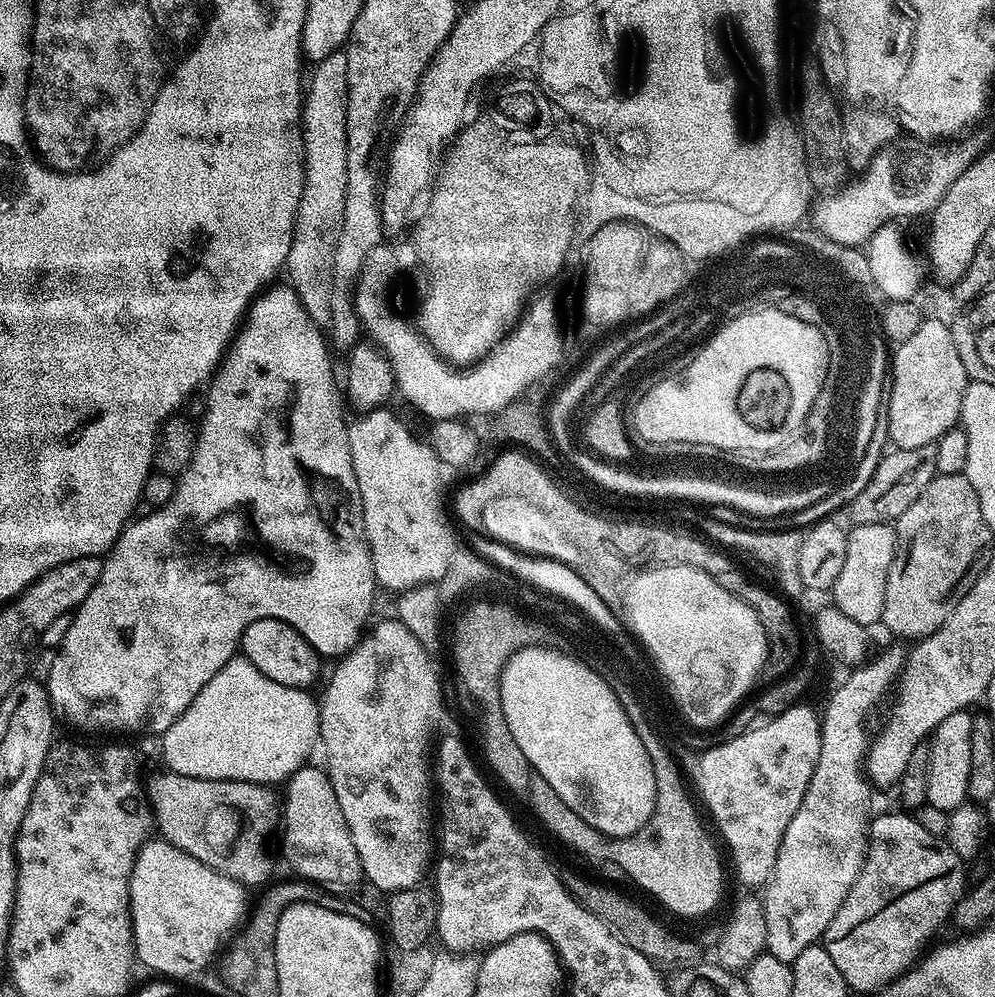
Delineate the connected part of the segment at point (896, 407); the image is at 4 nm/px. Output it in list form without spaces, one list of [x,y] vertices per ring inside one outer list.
[[[929,318],[921,319],[918,330],[914,330],[911,338],[906,338],[896,349],[890,360],[890,390],[887,400],[890,402],[890,434],[889,441],[895,447],[914,450],[914,446],[935,444],[942,434],[951,428],[957,427],[961,419],[963,394],[967,390],[969,378],[962,361],[958,358],[958,351],[954,346],[954,339],[948,329],[947,323]]]

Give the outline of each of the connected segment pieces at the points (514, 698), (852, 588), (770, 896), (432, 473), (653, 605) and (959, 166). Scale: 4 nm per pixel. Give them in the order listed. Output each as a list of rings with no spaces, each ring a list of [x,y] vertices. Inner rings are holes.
[[[552,646],[545,648],[521,648],[519,652],[508,660],[508,665],[504,668],[504,673],[500,679],[500,701],[506,722],[510,726],[510,734],[514,734],[514,742],[518,742],[522,754],[526,754],[528,763],[532,766],[532,771],[539,779],[544,780],[578,814],[591,828],[596,828],[603,836],[613,838],[623,838],[641,832],[647,825],[644,823],[644,816],[652,816],[656,809],[656,779],[654,778],[654,766],[650,762],[650,754],[640,737],[632,731],[630,719],[626,716],[626,710],[614,694],[611,686],[600,676],[600,674],[587,663],[585,665],[580,660],[575,660],[572,656],[563,656],[560,652],[555,652]]]
[[[857,523],[849,527],[846,562],[842,565],[842,574],[838,574],[838,582],[830,590],[830,596],[836,599],[833,600],[835,607],[840,608],[846,618],[854,618],[854,622],[865,626],[879,625],[883,621],[886,574],[890,574],[895,553],[896,529],[892,524]]]
[[[900,642],[892,643],[896,644],[890,645],[877,656],[875,653],[867,662],[853,667],[849,671],[852,673],[833,690],[828,705],[822,708],[820,757],[814,766],[810,786],[802,798],[802,806],[798,806],[798,814],[794,814],[790,826],[786,826],[786,834],[778,846],[778,858],[774,862],[772,876],[763,889],[767,951],[772,952],[774,958],[794,962],[798,954],[806,950],[806,946],[817,943],[823,937],[834,914],[838,914],[838,906],[842,906],[846,894],[850,894],[850,886],[854,886],[864,864],[864,855],[868,852],[868,807],[872,804],[874,791],[866,775],[866,757],[870,749],[868,715],[875,710],[876,703],[891,690],[892,683],[901,679],[906,668],[905,645]]]
[[[381,406],[360,414],[349,423],[348,437],[376,583],[401,594],[440,581],[454,551],[452,538],[458,532],[444,513],[440,460],[423,439],[404,436],[407,426],[388,410]]]
[[[663,565],[636,580],[634,587],[628,589],[628,609],[628,617],[636,624],[632,635],[652,649],[654,658],[668,672],[675,688],[671,699],[680,707],[681,714],[696,728],[723,725],[733,715],[739,700],[751,690],[752,683],[757,683],[768,658],[767,635],[755,609],[730,594],[730,590],[722,590],[713,577],[686,565]]]
[[[909,139],[908,144],[901,148],[898,146],[885,146],[869,162],[867,171],[859,177],[860,182],[853,181],[840,189],[834,196],[823,201],[824,209],[820,212],[820,229],[823,235],[836,243],[846,247],[859,249],[867,245],[872,235],[884,224],[895,221],[895,216],[922,216],[931,214],[950,186],[955,182],[974,159],[974,152],[964,148],[948,148],[952,146],[937,146],[932,142]]]

